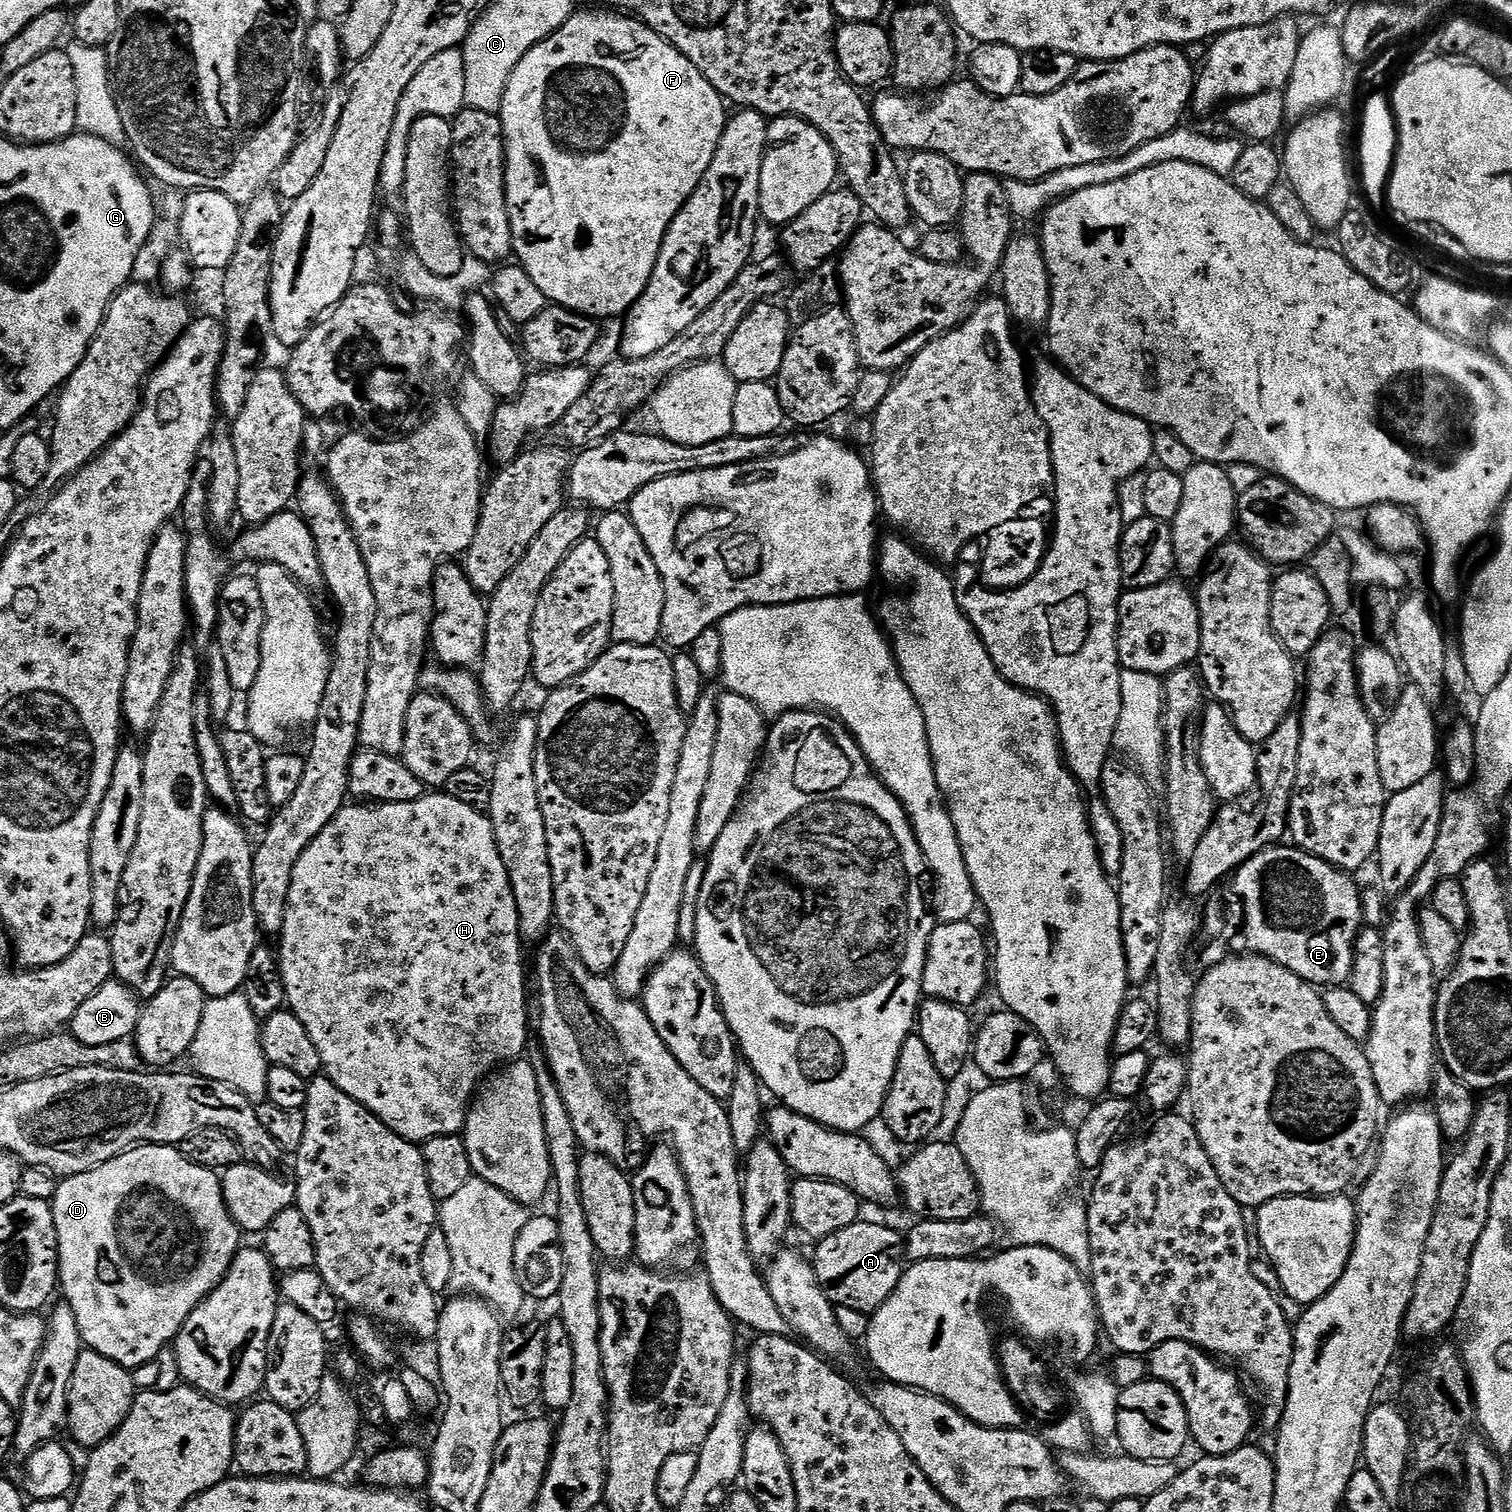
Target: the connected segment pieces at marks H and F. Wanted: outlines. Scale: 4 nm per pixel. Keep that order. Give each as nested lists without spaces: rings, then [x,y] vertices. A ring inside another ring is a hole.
[[[440,790],[429,791],[422,798],[412,802],[394,802],[393,804],[377,804],[371,806],[356,806],[352,808],[345,806],[342,811],[306,846],[302,858],[298,858],[298,866],[294,866],[294,874],[290,882],[290,898],[286,906],[286,922],[282,926],[278,937],[278,959],[280,962],[280,977],[284,979],[284,994],[286,997],[287,1007],[306,1026],[306,1034],[310,1034],[314,1046],[318,1046],[320,1055],[320,1067],[323,1075],[338,1086],[354,1102],[366,1106],[377,1118],[380,1119],[390,1130],[394,1130],[402,1138],[413,1142],[423,1142],[434,1138],[435,1136],[454,1136],[463,1133],[464,1120],[468,1116],[468,1105],[477,1091],[478,1085],[495,1069],[497,1066],[503,1066],[513,1060],[521,1059],[525,1055],[524,1047],[528,1044],[528,992],[530,996],[530,984],[524,981],[524,956],[520,953],[520,944],[522,937],[520,935],[520,915],[514,902],[514,890],[510,886],[510,878],[506,866],[502,862],[502,854],[498,854],[498,846],[494,838],[491,819],[481,809],[466,806],[466,802],[458,802],[458,798],[449,796]]]
[[[616,10],[599,11],[573,11],[572,17],[553,36],[547,36],[525,54],[522,62],[514,66],[510,82],[506,82],[506,94],[498,115],[504,131],[504,193],[510,214],[515,259],[526,270],[526,274],[534,278],[534,286],[542,290],[545,301],[579,312],[581,316],[620,318],[632,309],[632,304],[650,282],[666,230],[694,194],[706,170],[710,170],[710,162],[714,162],[714,150],[718,150],[718,142],[730,116],[724,113],[724,97],[714,90],[714,86],[710,86],[710,82],[706,82],[698,66],[694,66],[694,62],[690,62],[690,58],[686,58],[674,45],[631,15]]]

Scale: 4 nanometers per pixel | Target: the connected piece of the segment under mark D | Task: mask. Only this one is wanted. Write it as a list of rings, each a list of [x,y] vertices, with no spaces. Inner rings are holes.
[[[142,1144],[120,1153],[110,1162],[86,1174],[65,1176],[57,1183],[56,1193],[50,1203],[60,1251],[58,1284],[62,1289],[62,1296],[64,1292],[63,1299],[74,1310],[74,1318],[78,1318],[80,1339],[91,1351],[102,1354],[129,1370],[137,1370],[143,1364],[151,1365],[157,1354],[175,1341],[186,1318],[190,1318],[192,1311],[222,1282],[242,1247],[242,1233],[224,1201],[217,1169],[190,1162],[180,1153],[179,1147],[170,1144]]]

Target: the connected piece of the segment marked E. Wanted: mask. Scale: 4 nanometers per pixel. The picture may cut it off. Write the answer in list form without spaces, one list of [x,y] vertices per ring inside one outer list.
[[[1295,846],[1284,847],[1263,848],[1258,855],[1244,861],[1231,873],[1228,892],[1233,902],[1240,904],[1244,911],[1244,936],[1237,938],[1236,944],[1240,947],[1237,949],[1247,949],[1249,953],[1265,956],[1313,986],[1347,985],[1356,957],[1356,937],[1365,923],[1364,908],[1360,905],[1360,888],[1349,873],[1335,868],[1330,862],[1309,852],[1301,852]]]

